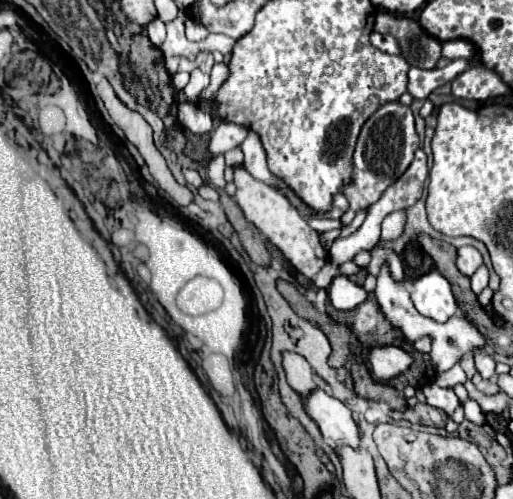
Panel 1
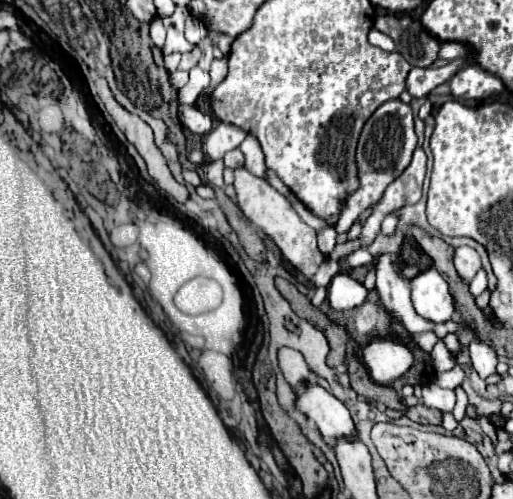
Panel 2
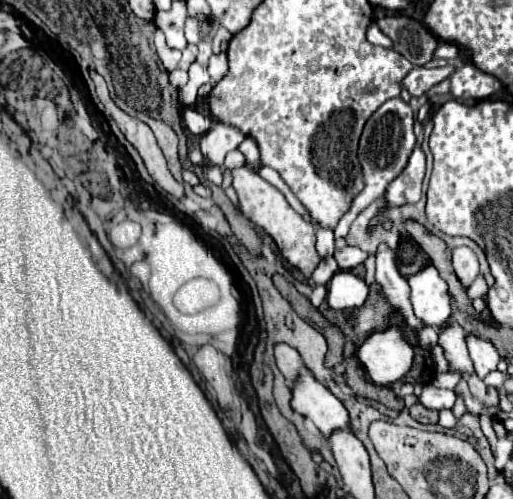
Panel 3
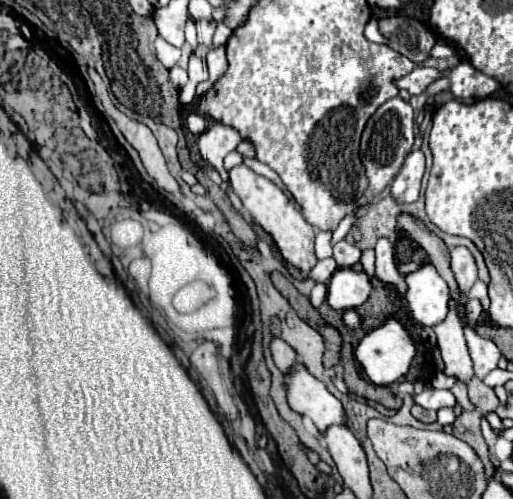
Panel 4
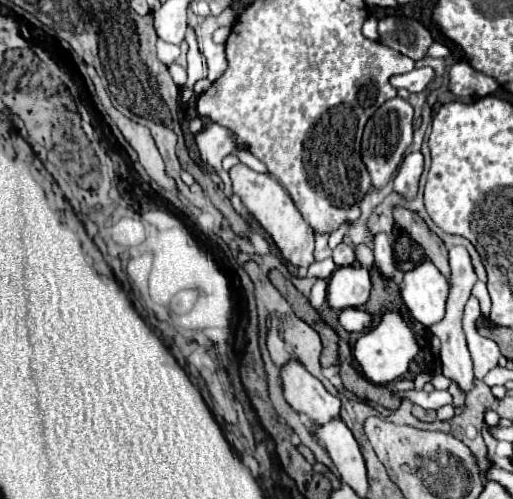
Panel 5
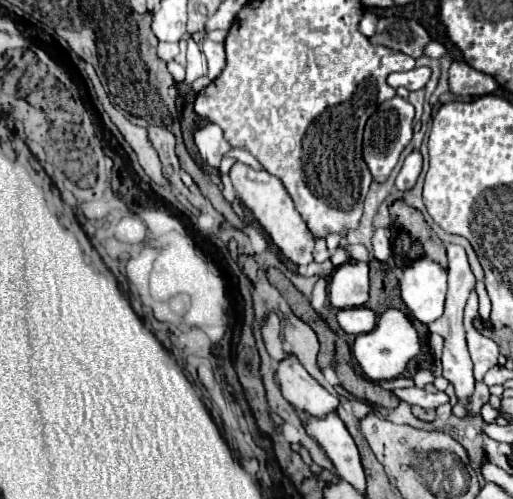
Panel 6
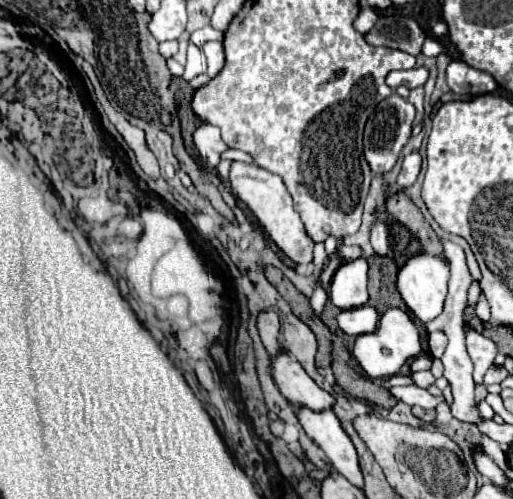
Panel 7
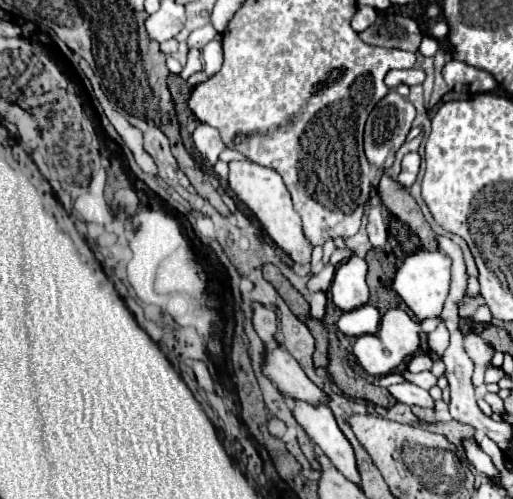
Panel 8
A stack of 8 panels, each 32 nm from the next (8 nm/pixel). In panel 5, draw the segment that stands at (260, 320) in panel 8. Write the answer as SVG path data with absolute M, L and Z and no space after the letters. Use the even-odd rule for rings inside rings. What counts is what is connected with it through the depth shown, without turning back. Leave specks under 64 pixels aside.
M272 318L270 328L266 330L266 346L268 346L270 358L274 360L276 366L282 366L282 364L286 364L292 358L292 352L286 350L286 344L284 344L284 340L278 334L278 320L276 318Z

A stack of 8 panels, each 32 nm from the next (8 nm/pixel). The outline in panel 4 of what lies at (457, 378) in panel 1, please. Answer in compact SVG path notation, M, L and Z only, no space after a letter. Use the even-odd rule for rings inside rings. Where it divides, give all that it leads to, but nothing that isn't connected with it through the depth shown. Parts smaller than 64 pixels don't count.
M439 371L431 380L431 385L437 389L450 389L456 382L456 378L446 376L443 372Z

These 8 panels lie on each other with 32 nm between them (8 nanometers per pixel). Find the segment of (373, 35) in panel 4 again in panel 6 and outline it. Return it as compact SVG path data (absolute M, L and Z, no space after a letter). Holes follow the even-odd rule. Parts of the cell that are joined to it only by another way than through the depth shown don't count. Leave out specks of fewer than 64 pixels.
M364 10L364 14L362 14L362 18L360 18L360 22L358 22L358 28L360 28L360 32L364 34L364 36L372 36L372 32L376 30L376 14L374 12L370 12L370 10Z

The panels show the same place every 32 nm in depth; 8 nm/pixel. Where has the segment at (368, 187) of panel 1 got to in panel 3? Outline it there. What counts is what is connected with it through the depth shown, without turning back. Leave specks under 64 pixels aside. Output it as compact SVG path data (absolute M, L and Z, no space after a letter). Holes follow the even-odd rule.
M392 98L388 102L384 102L370 118L368 124L364 126L362 138L360 138L360 148L358 148L358 160L362 164L362 172L364 172L364 190L352 200L352 208L350 212L346 212L342 216L342 220L338 222L336 230L334 230L334 238L346 238L352 222L356 220L356 216L374 200L382 198L384 190L388 188L388 184L402 172L402 168L408 162L408 156L416 144L416 136L412 132L414 128L414 114L408 102L404 102L402 98Z

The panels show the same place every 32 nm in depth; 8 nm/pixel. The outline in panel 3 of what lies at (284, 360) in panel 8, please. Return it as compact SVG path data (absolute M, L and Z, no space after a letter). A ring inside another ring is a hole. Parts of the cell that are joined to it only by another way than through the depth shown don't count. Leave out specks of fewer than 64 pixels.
M302 370L296 376L296 380L290 384L290 390L292 410L310 418L324 436L328 436L334 428L350 428L344 404L308 370Z

